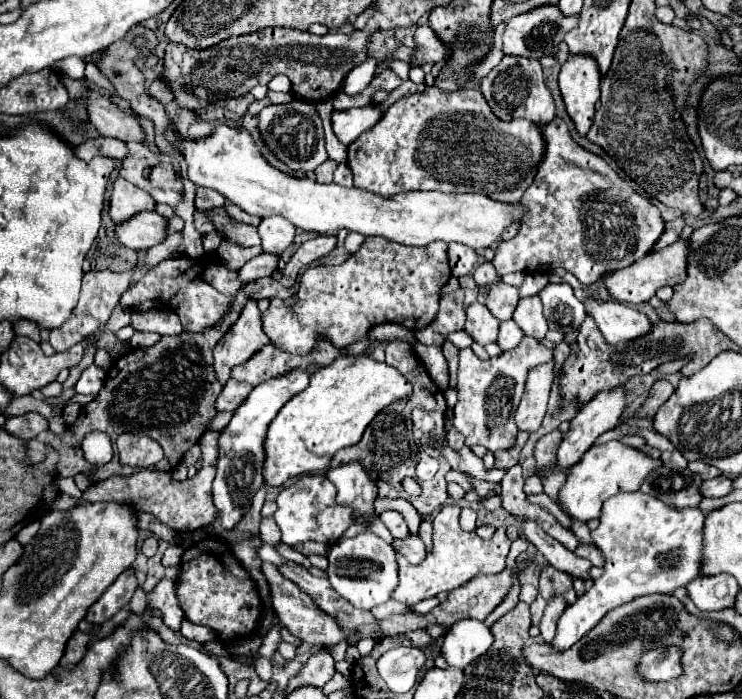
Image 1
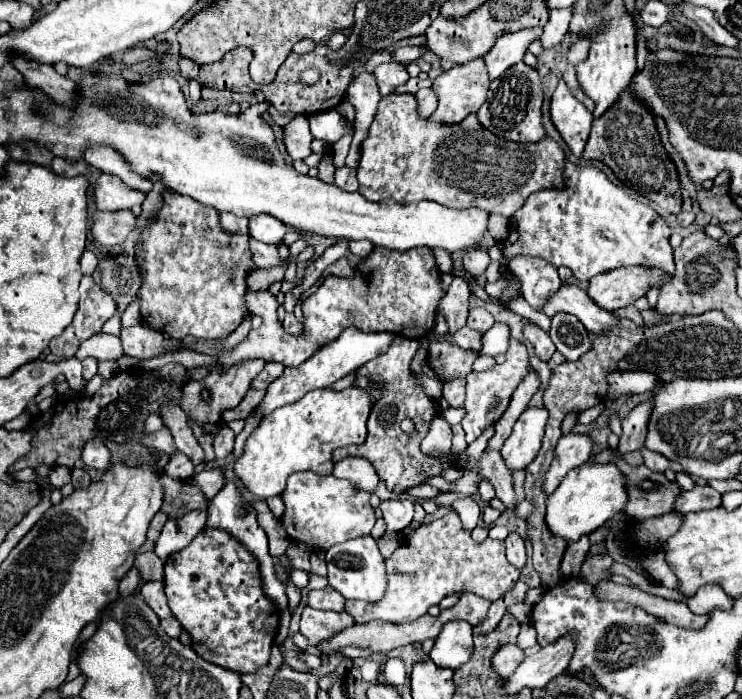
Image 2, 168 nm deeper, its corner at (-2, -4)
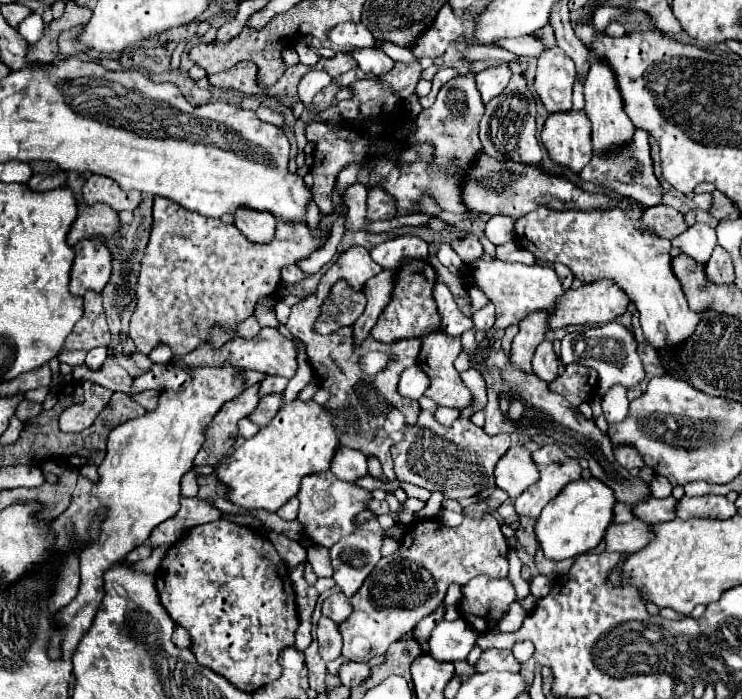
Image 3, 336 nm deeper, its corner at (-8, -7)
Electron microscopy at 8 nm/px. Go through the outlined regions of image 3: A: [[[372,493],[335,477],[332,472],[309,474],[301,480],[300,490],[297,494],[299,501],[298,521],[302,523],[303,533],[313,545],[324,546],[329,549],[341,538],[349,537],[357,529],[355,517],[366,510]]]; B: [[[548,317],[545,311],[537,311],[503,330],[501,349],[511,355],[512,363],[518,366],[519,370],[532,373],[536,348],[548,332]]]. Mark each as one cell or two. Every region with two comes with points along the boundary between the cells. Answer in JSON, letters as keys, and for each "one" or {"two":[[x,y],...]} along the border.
{"A":"one","B":{"two":[[517,324],[518,330],[512,338],[510,353]]}}

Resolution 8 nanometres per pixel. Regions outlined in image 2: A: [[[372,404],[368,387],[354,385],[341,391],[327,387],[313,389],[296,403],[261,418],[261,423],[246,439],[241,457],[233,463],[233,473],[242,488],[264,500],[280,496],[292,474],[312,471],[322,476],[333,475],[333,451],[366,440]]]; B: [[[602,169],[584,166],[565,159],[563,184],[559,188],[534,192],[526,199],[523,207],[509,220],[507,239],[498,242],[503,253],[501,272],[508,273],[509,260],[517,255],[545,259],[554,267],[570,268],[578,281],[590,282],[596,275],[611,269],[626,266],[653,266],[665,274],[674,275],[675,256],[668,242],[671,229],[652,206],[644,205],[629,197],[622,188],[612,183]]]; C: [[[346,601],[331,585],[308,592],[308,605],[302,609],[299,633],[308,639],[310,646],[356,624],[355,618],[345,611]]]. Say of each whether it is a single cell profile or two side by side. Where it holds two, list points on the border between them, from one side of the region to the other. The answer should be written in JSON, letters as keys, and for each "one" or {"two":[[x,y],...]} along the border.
{"A":"one","B":"one","C":{"two":[[308,606],[328,611],[344,610]]}}

